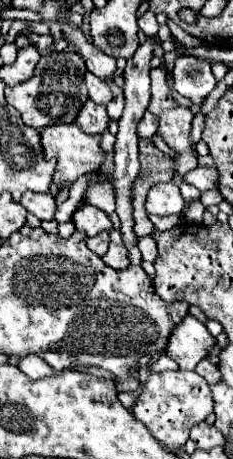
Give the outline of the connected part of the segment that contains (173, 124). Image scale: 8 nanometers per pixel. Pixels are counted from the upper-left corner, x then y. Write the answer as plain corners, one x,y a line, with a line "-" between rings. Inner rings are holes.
151,69
151,103
149,111
159,117
159,135
167,141
167,145
175,151
175,171
183,177
191,169
197,167
197,153
193,149
191,141
191,121
193,121
193,111
179,107
171,97
169,97
169,87
165,81
165,71

